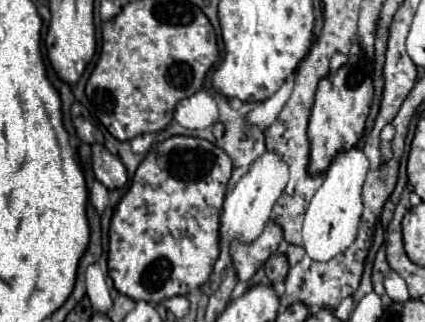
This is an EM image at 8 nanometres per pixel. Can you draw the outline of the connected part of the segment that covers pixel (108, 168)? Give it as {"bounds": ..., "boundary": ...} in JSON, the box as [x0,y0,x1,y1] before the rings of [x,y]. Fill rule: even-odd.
{"bounds":[92,145,128,189],"boundary":[[[92,145],[92,169],[96,179],[108,189],[120,189],[126,185],[128,175],[118,155],[112,155],[104,145]]]}

